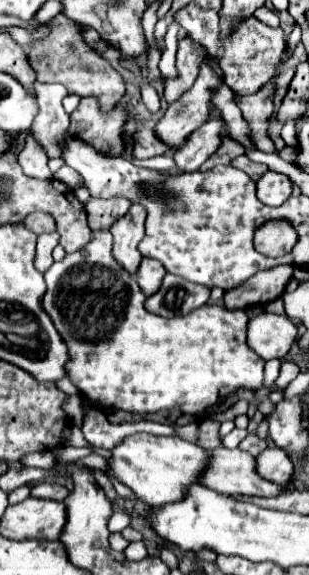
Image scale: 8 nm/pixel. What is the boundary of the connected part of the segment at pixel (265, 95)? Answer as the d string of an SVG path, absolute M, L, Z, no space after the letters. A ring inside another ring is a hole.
M275 79L253 93L253 97L235 97L235 103L243 111L243 119L249 123L247 137L261 151L275 151L273 141L269 137L269 117L273 115L273 95L275 95Z

